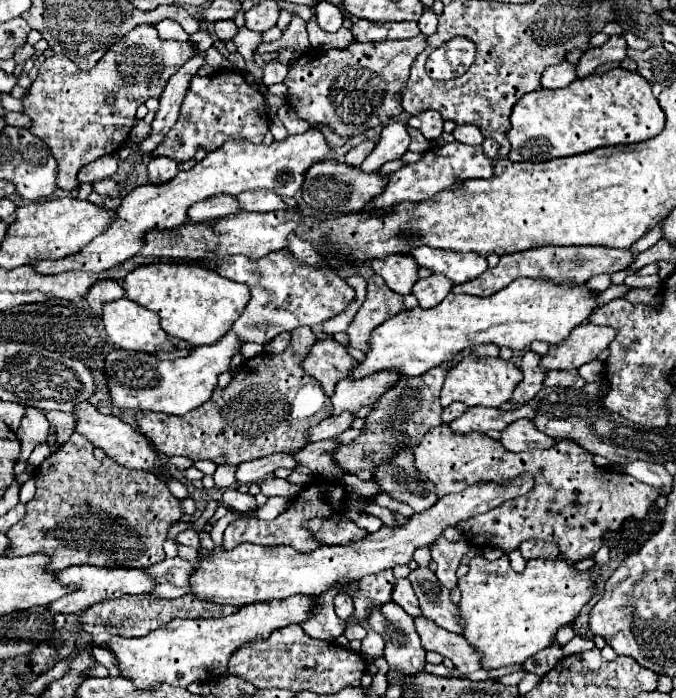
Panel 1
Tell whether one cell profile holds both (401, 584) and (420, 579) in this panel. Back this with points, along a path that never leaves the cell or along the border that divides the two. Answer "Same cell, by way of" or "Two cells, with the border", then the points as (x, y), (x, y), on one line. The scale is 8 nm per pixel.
Two cells, with the border (408, 578), (410, 584), (412, 585), (412, 588), (414, 589), (414, 592), (416, 593), (419, 602), (419, 607), (421, 610), (421, 615)

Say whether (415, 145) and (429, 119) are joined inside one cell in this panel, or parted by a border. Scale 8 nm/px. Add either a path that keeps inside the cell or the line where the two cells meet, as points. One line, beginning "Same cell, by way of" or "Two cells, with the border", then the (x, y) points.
Two cells, with the border (408, 125), (412, 128), (417, 128), (422, 134), (425, 134), (429, 141), (435, 143)

